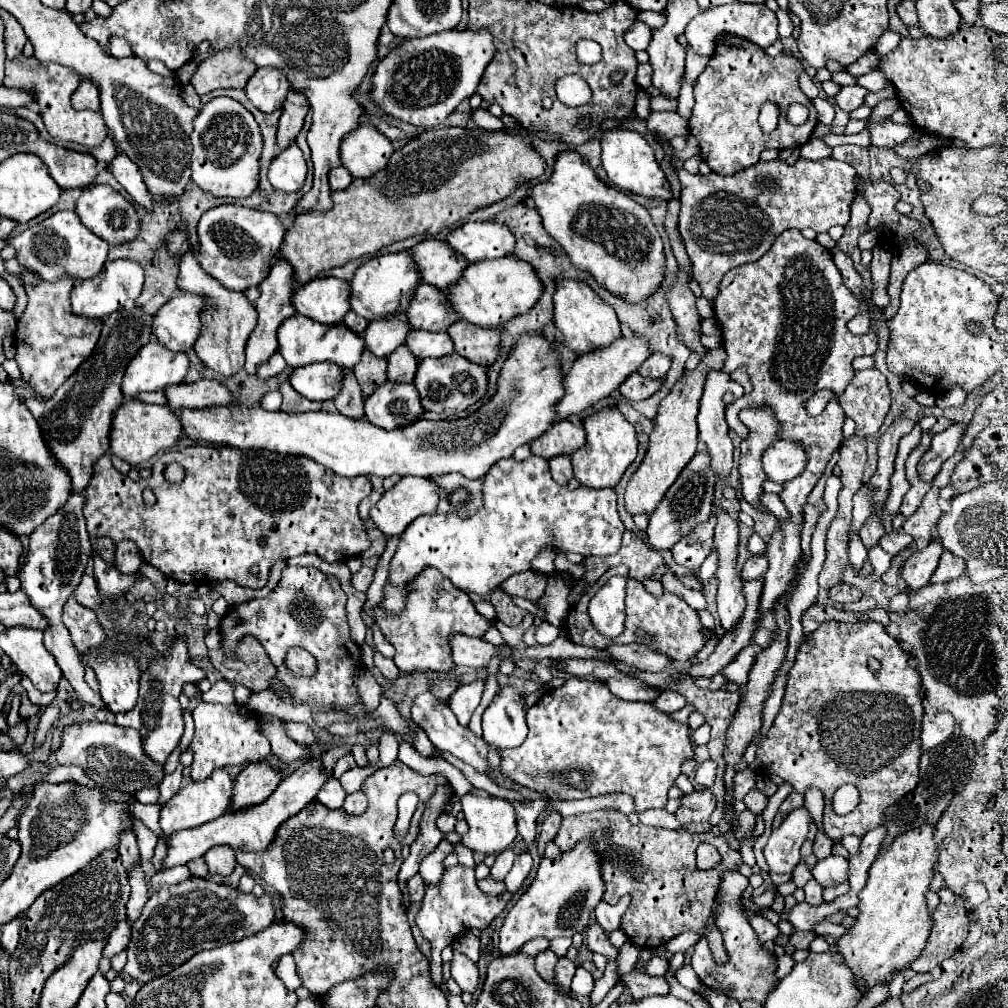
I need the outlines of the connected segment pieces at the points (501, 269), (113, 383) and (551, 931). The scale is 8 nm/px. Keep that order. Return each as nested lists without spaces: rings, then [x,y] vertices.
[[[511,254],[501,260],[483,260],[469,264],[461,280],[453,288],[449,288],[447,298],[453,304],[453,310],[457,310],[459,318],[481,328],[493,328],[505,324],[515,316],[529,312],[541,298],[541,284],[543,282],[537,270],[529,262],[523,262]]]
[[[141,306],[129,310],[121,308],[105,320],[101,338],[93,354],[77,368],[77,372],[55,392],[53,398],[43,400],[31,388],[15,386],[19,402],[23,402],[41,424],[45,440],[49,442],[55,458],[71,472],[73,490],[83,492],[93,476],[93,464],[109,450],[109,432],[115,410],[123,404],[121,378],[129,360],[149,342],[153,314],[143,312]]]
[[[581,840],[571,852],[565,852],[561,860],[543,858],[535,880],[509,910],[501,926],[501,938],[499,938],[501,954],[505,956],[515,954],[527,940],[533,938],[547,938],[547,940],[553,940],[557,936],[571,938],[577,932],[585,932],[591,912],[601,900],[603,892],[605,884],[601,880],[599,856],[597,850],[587,840]]]

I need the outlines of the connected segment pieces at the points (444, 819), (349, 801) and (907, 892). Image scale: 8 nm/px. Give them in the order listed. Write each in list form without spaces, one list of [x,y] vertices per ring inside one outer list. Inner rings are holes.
[[[442,813],[436,820],[436,825],[443,834],[454,831],[457,818],[453,815]]]
[[[361,790],[353,792],[353,794],[347,794],[345,804],[343,804],[345,812],[349,812],[349,814],[361,814],[361,812],[365,812],[365,808],[367,808],[367,796]]]
[[[925,824],[921,828],[915,828],[913,832],[905,832],[905,836],[897,836],[891,848],[881,852],[873,862],[873,866],[869,868],[867,884],[859,892],[859,906],[857,906],[859,916],[855,918],[855,924],[847,930],[847,934],[837,938],[835,942],[835,950],[843,956],[845,966],[851,968],[857,988],[871,990],[875,984],[887,984],[895,972],[909,968],[909,964],[917,960],[925,948],[925,942],[929,938],[929,928],[931,928],[925,892],[929,890],[929,882],[933,878],[935,864],[939,858],[937,844],[933,842],[933,832],[935,828]]]

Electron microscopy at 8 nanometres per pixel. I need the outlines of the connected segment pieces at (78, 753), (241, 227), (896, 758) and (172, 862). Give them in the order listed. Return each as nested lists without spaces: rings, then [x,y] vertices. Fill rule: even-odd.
[[[77,722],[67,726],[61,734],[61,746],[55,750],[59,764],[73,764],[85,770],[85,774],[101,788],[119,792],[137,792],[141,788],[159,786],[163,780],[163,766],[153,764],[141,752],[141,736],[133,728],[121,728],[109,722]]]
[[[225,204],[201,216],[197,234],[199,234],[197,260],[201,268],[225,288],[233,292],[243,292],[251,286],[259,286],[269,276],[275,254],[283,244],[285,228],[281,220],[271,212],[261,212],[239,204]]]
[[[823,622],[815,632],[807,634],[795,654],[795,662],[789,670],[781,708],[767,730],[765,738],[757,746],[757,758],[765,774],[777,774],[793,786],[793,792],[805,794],[809,788],[819,788],[825,798],[823,828],[829,838],[839,842],[847,834],[863,838],[869,830],[881,826],[885,808],[905,796],[917,786],[919,758],[921,758],[921,720],[923,698],[919,674],[911,658],[903,652],[897,640],[893,640],[885,628],[877,622]],[[869,658],[879,660],[879,670],[869,670]],[[841,784],[853,784],[859,788],[861,802],[845,816],[837,816],[831,808],[833,792]]]
[[[311,760],[303,768],[299,768],[291,776],[287,776],[265,802],[243,808],[243,810],[237,810],[237,812],[235,810],[225,812],[223,816],[215,818],[213,824],[201,824],[201,828],[189,828],[189,830],[175,832],[173,838],[169,838],[169,852],[167,852],[167,858],[165,858],[165,868],[187,864],[189,860],[203,856],[209,848],[219,846],[219,844],[227,844],[229,848],[243,850],[243,852],[263,852],[263,850],[267,850],[269,844],[273,842],[279,826],[287,818],[291,818],[299,810],[303,810],[303,806],[313,802],[325,780],[329,780],[329,778],[325,776],[319,760]]]

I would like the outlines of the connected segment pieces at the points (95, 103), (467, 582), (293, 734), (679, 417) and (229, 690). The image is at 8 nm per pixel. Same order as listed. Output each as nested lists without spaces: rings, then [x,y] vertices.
[[[83,80],[81,86],[77,88],[77,92],[73,94],[73,106],[77,110],[101,110],[99,108],[101,100],[99,100],[99,88],[95,82]]]
[[[541,456],[523,462],[513,458],[497,462],[485,474],[483,496],[485,504],[477,516],[463,520],[453,514],[427,514],[405,528],[389,562],[389,578],[379,604],[387,614],[399,616],[403,612],[409,582],[429,566],[437,568],[457,588],[485,596],[509,576],[529,570],[531,560],[545,546],[583,556],[611,556],[621,548],[625,526],[617,514],[615,490],[569,490],[549,476],[547,460]]]
[[[287,722],[285,724],[285,732],[291,740],[295,742],[307,742],[302,744],[307,744],[307,746],[312,746],[315,742],[315,736],[311,732],[311,728],[307,724],[295,724],[295,722]]]
[[[713,348],[707,352],[707,356],[697,364],[695,370],[685,372],[681,380],[675,382],[671,392],[661,400],[657,416],[655,416],[655,428],[649,438],[647,456],[643,458],[639,470],[631,476],[625,492],[625,508],[629,514],[651,514],[665,492],[673,486],[685,464],[695,456],[697,452],[697,412],[699,412],[699,400],[703,394],[707,372],[720,370],[725,362],[723,348]]]
[[[219,680],[211,686],[209,692],[201,694],[201,702],[211,702],[211,704],[232,704],[235,702],[233,698],[233,684],[229,684],[227,680]]]

